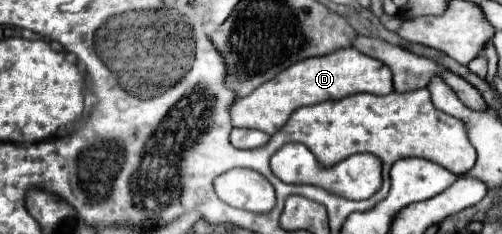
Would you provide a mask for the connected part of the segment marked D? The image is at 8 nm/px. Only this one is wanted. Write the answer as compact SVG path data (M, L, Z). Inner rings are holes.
M342 48L328 56L298 62L286 68L286 72L280 72L274 80L258 86L246 98L238 100L232 106L232 126L256 128L266 134L274 134L286 124L290 114L302 106L312 106L326 100L340 100L358 92L390 94L392 90L392 72L386 64L362 54L356 48Z

